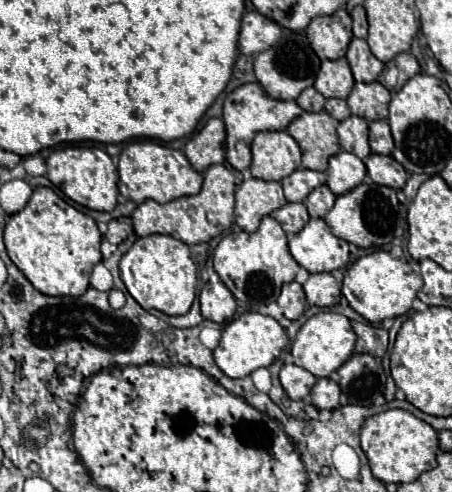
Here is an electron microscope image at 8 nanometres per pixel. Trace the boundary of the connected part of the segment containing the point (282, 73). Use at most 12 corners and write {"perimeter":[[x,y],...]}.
{"perimeter":[[284,32],[254,58],[276,100],[314,84],[320,60],[304,32]]}

